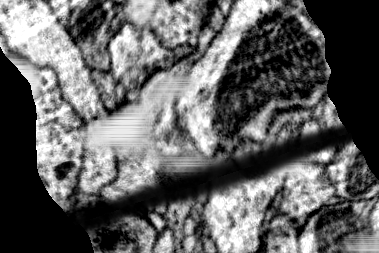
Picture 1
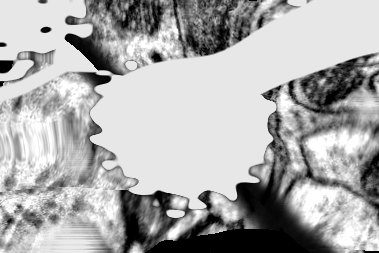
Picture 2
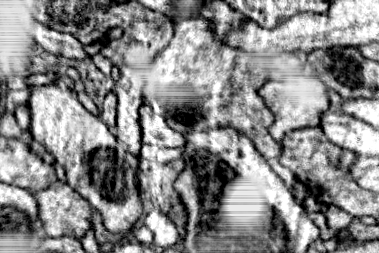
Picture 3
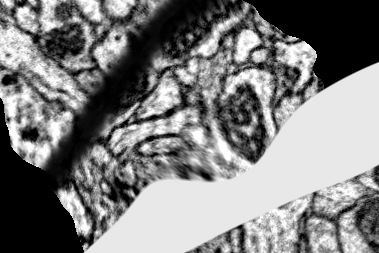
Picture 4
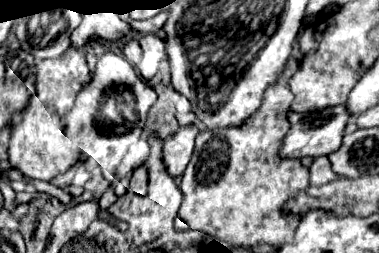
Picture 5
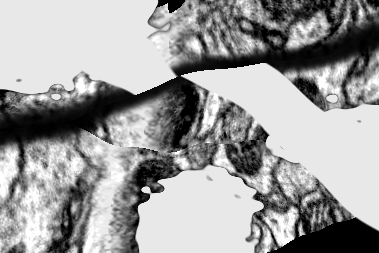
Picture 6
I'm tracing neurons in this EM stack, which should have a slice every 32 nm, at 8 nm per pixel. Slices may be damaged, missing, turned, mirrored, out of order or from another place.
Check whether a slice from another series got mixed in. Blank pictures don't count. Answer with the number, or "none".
2

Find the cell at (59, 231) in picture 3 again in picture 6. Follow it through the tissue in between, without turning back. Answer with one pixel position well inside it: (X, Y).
(296, 174)

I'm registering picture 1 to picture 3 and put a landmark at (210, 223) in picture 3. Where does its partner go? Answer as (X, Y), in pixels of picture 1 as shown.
(280, 89)

